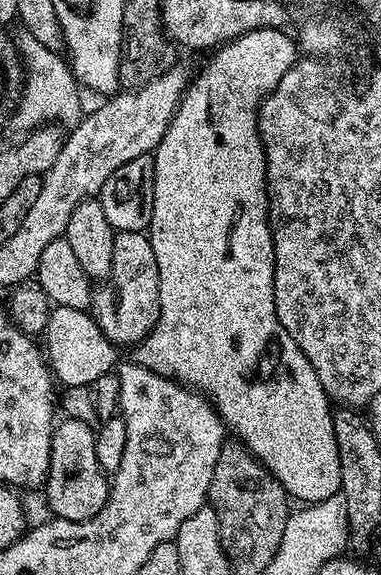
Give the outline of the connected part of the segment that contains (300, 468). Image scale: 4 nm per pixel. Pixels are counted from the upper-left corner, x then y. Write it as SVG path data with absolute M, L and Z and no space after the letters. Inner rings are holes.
M257 29L251 33L246 33L242 37L236 37L232 41L217 46L217 48L209 54L209 56L211 55L210 62L208 62L199 73L197 70L196 76L191 80L186 89L186 93L183 94L182 100L178 104L178 109L175 111L170 126L167 131L164 132L164 137L160 139L159 145L152 152L153 160L156 162L156 168L154 170L154 194L152 195L152 219L150 220L148 236L152 243L152 251L156 251L156 263L160 271L160 315L158 316L156 327L152 332L142 341L139 341L137 345L133 346L132 353L134 353L134 357L132 357L132 361L133 364L142 365L146 369L151 369L151 371L158 373L161 377L171 378L201 393L202 396L207 398L210 404L214 406L214 410L218 412L218 416L221 417L222 424L226 426L227 430L229 430L237 440L241 441L242 444L249 449L252 456L283 485L287 494L289 494L295 502L298 500L298 503L317 503L327 501L329 497L335 496L342 487L340 483L340 455L335 451L336 435L334 434L334 414L332 412L332 402L330 398L326 396L326 392L320 383L320 379L316 375L316 371L312 371L312 363L308 363L304 351L300 351L296 339L292 339L292 335L288 335L288 331L284 331L284 327L276 315L276 303L274 302L274 244L272 243L272 231L270 230L270 200L266 194L266 153L262 149L262 137L258 133L258 115L257 112L255 112L258 106L262 104L262 99L274 90L276 83L285 75L296 60L296 54L294 54L294 49L296 53L296 41L291 34L290 37L288 34L289 32L281 29Z

